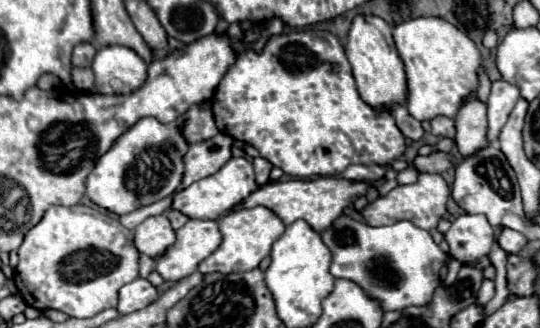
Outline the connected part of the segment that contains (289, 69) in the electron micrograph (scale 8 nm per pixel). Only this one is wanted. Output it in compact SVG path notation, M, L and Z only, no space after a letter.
M330 32L280 34L272 36L260 54L252 48L242 52L218 84L212 112L220 132L254 146L262 158L298 178L340 176L350 164L388 164L406 150L406 138L390 110L374 110L360 98L344 46Z

